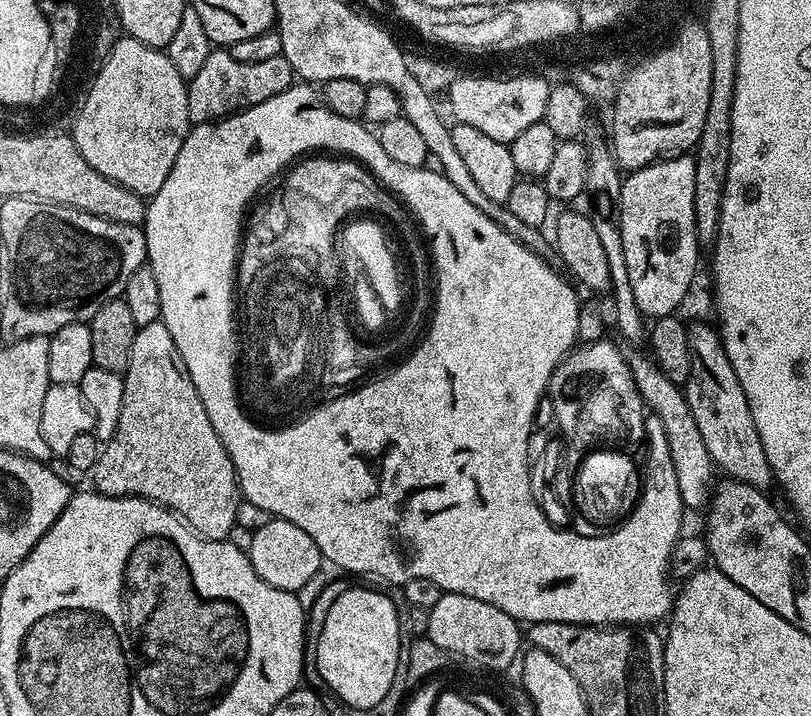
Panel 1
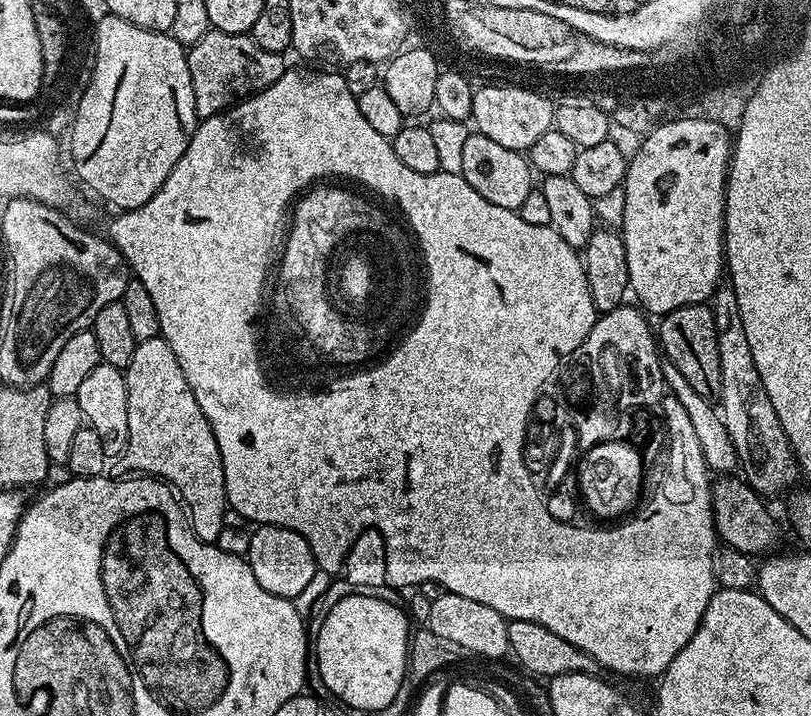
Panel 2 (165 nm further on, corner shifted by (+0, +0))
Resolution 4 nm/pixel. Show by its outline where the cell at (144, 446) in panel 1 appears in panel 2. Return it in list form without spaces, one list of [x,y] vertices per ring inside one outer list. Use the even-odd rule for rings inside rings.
[[[161,335],[139,341],[123,373],[126,386],[126,417],[129,426],[129,442],[122,455],[123,462],[128,463],[136,471],[133,473],[143,474],[145,477],[172,485],[186,509],[192,531],[197,538],[203,544],[215,544],[218,534],[225,527],[224,513],[229,511],[222,454],[218,450],[214,430],[210,430],[210,422],[206,422],[206,414],[202,414],[202,406],[198,406],[194,390],[190,390],[186,382],[186,374],[182,374],[178,358],[174,358],[174,350],[170,350],[170,346]]]

